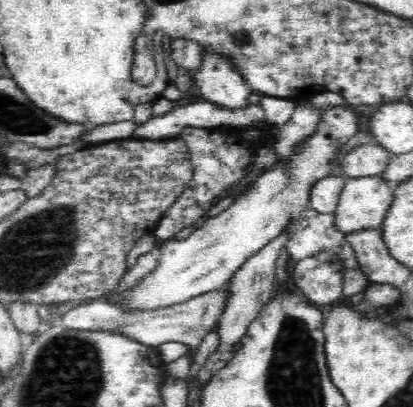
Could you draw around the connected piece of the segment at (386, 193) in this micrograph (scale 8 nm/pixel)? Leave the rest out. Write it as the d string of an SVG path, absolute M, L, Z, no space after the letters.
M379 175L347 180L340 194L339 204L334 212L337 230L347 234L358 230L379 227L387 214L387 210L393 204L396 185L389 184Z

